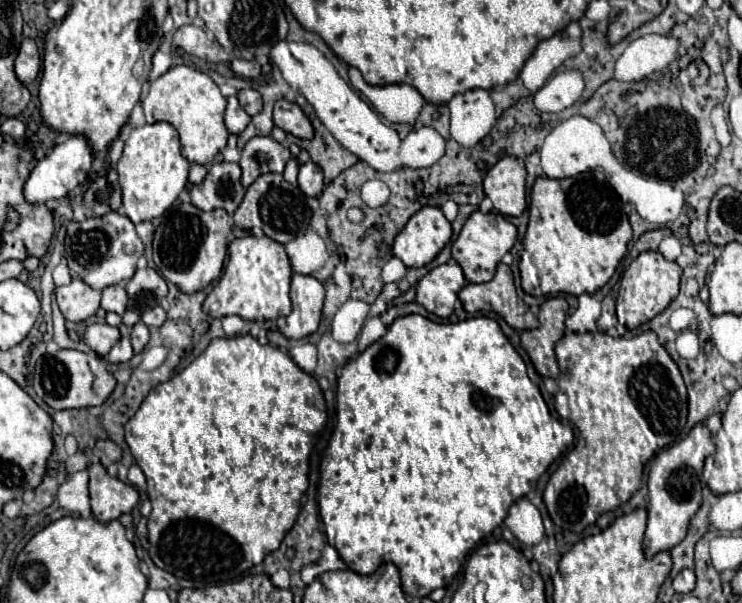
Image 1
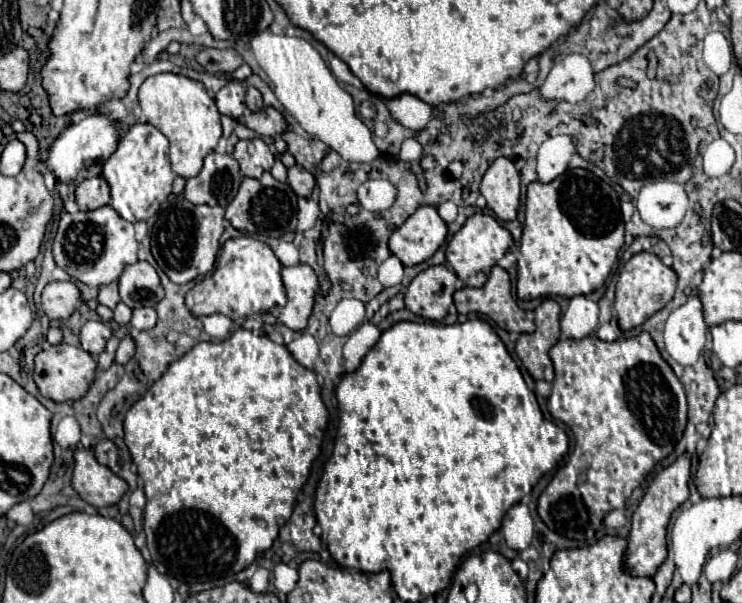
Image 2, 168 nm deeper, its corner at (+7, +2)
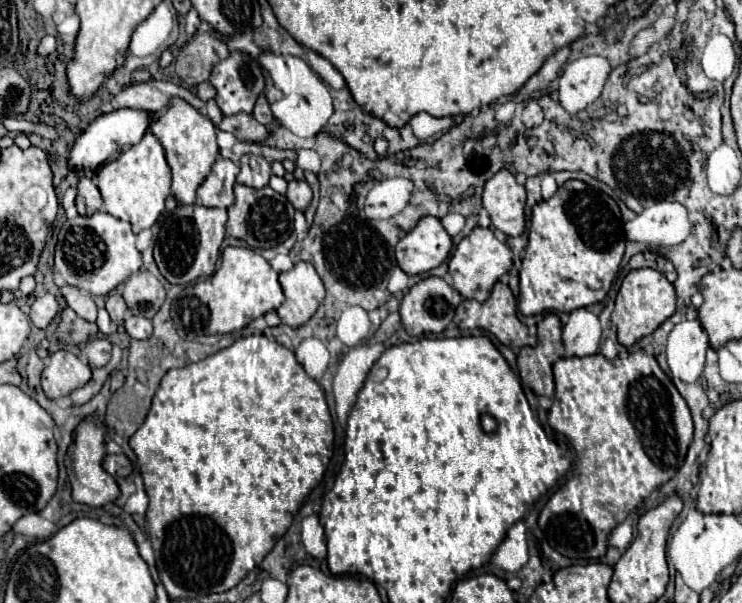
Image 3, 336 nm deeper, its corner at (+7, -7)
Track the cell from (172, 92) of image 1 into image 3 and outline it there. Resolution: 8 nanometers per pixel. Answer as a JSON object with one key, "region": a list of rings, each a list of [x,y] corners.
{"region":[[[175,98],[171,102],[169,110],[151,126],[151,132],[161,142],[161,146],[165,148],[167,164],[169,164],[171,176],[173,176],[171,190],[175,194],[175,200],[179,204],[195,204],[197,202],[197,188],[209,176],[211,166],[219,154],[213,122],[209,118],[201,116],[187,102]]]}

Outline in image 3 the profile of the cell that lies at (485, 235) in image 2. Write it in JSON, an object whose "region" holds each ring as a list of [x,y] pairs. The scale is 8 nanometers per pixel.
{"region":[[[473,228],[473,232],[461,240],[457,250],[453,252],[449,260],[449,274],[453,276],[453,288],[467,300],[479,300],[485,302],[489,298],[489,292],[493,290],[493,284],[509,272],[513,266],[513,254],[511,248],[497,240],[491,228]]]}

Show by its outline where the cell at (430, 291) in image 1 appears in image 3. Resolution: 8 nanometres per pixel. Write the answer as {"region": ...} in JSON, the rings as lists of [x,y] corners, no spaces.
{"region":[[[429,276],[425,280],[421,280],[419,284],[415,284],[401,300],[399,316],[401,316],[403,330],[409,336],[421,336],[421,334],[427,334],[427,332],[439,334],[449,326],[449,322],[453,320],[455,310],[461,302],[463,302],[463,296],[453,286],[449,286],[443,278]]]}

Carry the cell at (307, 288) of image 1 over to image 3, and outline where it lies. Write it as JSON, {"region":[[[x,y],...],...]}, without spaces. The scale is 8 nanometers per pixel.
{"region":[[[297,262],[289,272],[281,272],[279,284],[285,302],[277,308],[277,314],[283,324],[293,328],[305,324],[325,298],[323,282],[309,262]]]}

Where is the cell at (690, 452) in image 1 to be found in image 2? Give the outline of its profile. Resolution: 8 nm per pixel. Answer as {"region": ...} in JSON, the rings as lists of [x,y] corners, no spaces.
{"region":[[[683,453],[671,465],[663,467],[655,479],[649,483],[639,507],[633,513],[631,533],[629,533],[629,547],[625,553],[625,567],[631,575],[637,577],[653,577],[657,567],[667,557],[667,525],[671,513],[681,507],[689,499],[689,475],[691,475],[691,453]]]}

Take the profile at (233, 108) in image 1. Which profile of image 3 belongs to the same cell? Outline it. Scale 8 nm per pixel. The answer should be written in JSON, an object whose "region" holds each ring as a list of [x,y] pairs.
{"region":[[[231,50],[225,60],[217,62],[213,66],[209,84],[215,88],[215,102],[225,116],[233,116],[237,112],[251,114],[257,98],[265,90],[265,78],[263,78],[261,66],[249,54],[245,54],[241,50]]]}

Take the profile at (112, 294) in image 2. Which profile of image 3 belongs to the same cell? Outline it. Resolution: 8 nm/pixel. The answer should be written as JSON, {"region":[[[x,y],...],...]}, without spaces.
{"region":[[[111,292],[107,296],[107,312],[111,316],[111,320],[117,324],[117,326],[123,326],[123,320],[125,320],[125,314],[127,314],[127,304],[123,300],[123,296],[119,292]]]}

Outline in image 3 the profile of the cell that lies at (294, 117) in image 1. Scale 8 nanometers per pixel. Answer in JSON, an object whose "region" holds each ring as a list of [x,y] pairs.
{"region":[[[245,112],[223,116],[223,120],[219,122],[219,128],[225,132],[231,132],[237,140],[245,140],[245,142],[261,142],[269,134],[269,130],[263,124],[259,124],[253,118],[253,114],[245,114]]]}

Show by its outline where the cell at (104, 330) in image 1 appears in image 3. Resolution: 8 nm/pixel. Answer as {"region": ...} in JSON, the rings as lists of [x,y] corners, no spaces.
{"region":[[[99,336],[97,340],[89,340],[89,344],[85,344],[81,348],[81,354],[91,368],[101,368],[111,358],[111,342],[107,338]]]}

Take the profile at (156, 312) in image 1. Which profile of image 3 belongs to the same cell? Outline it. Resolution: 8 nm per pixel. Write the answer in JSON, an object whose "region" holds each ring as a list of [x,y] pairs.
{"region":[[[129,314],[125,318],[125,330],[135,340],[147,340],[151,336],[151,332],[153,332],[153,326],[151,326],[151,320],[147,320],[145,316]]]}

